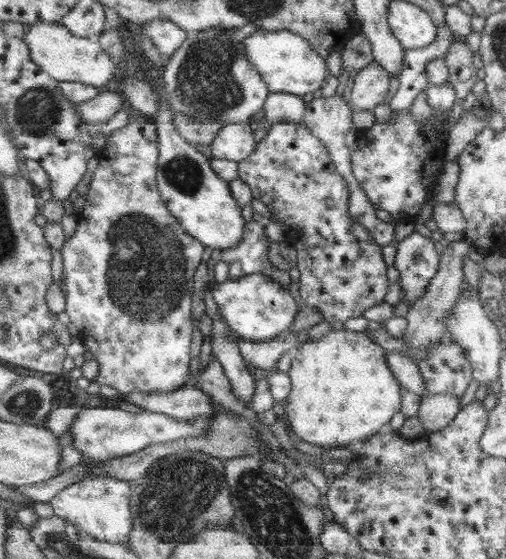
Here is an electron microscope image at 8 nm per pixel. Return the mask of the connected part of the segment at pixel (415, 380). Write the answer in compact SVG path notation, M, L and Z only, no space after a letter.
M387 351L385 353L385 364L389 367L390 373L400 386L405 387L418 397L426 395L419 376L417 362L414 359L410 359L398 352Z

